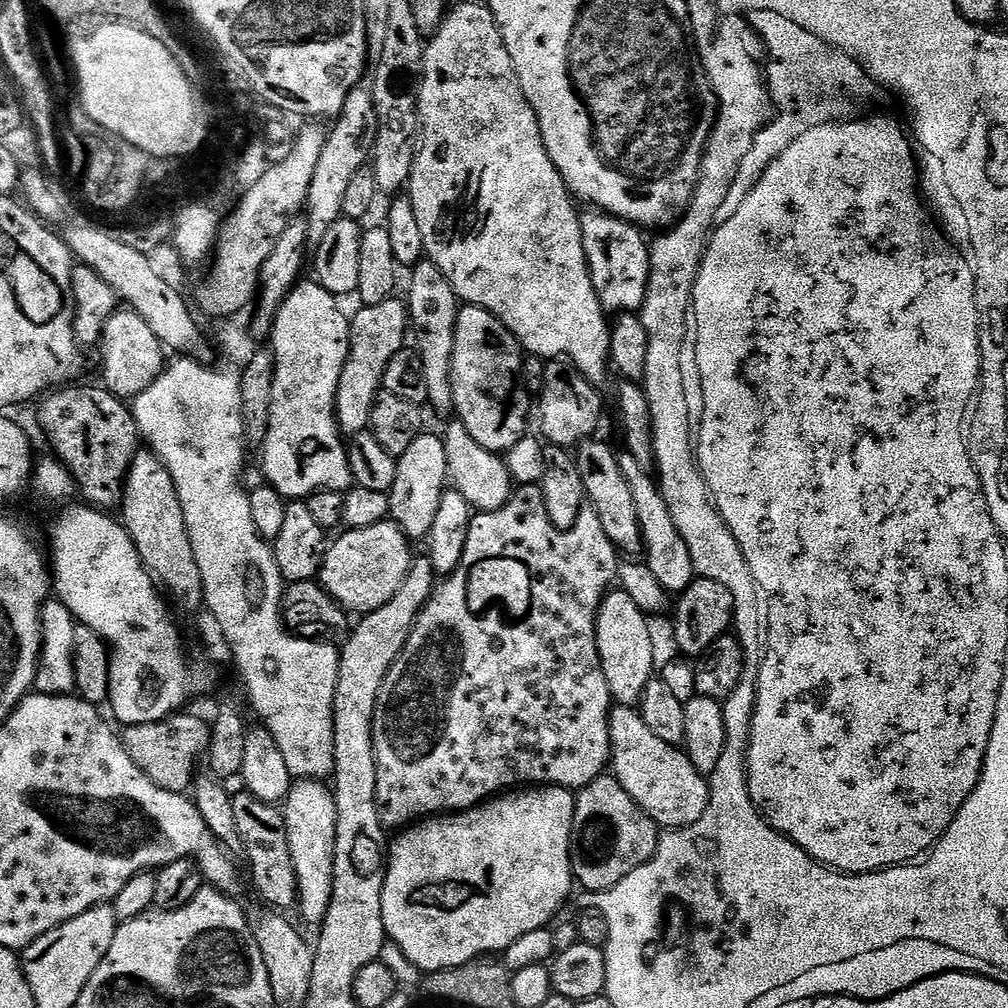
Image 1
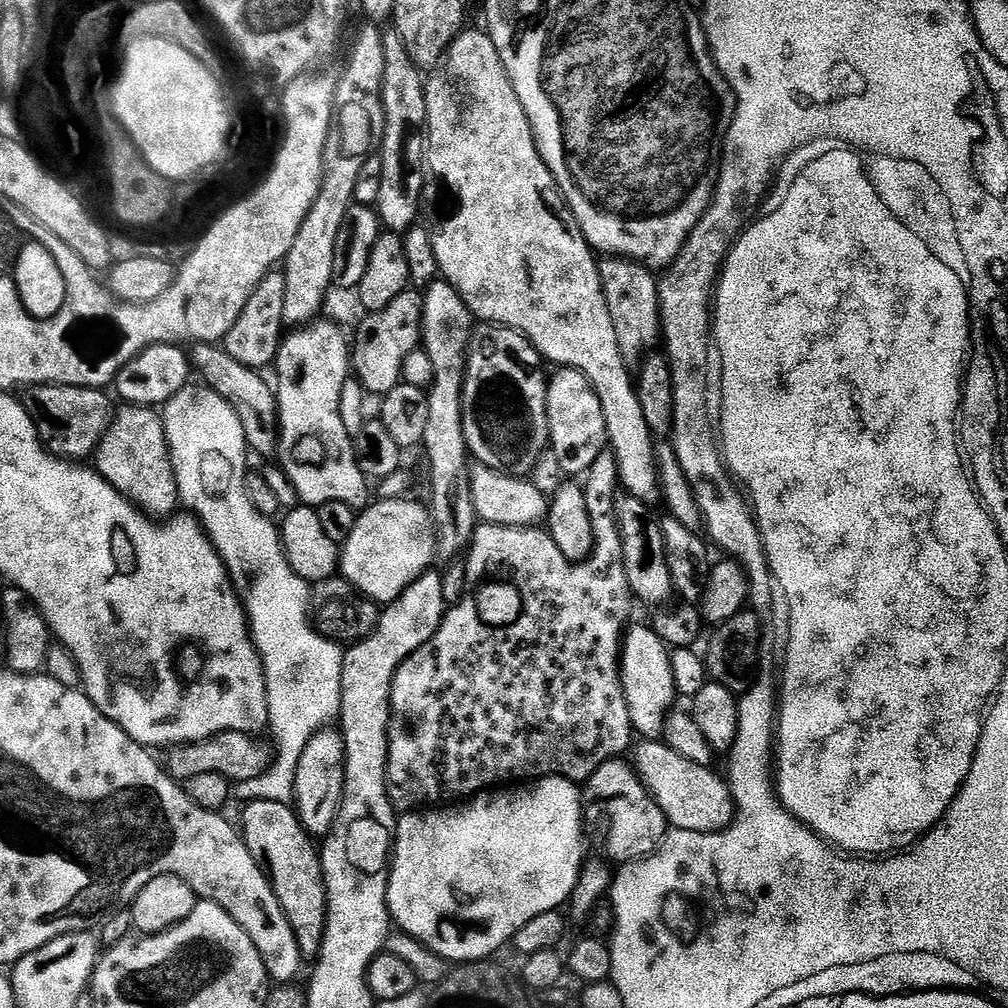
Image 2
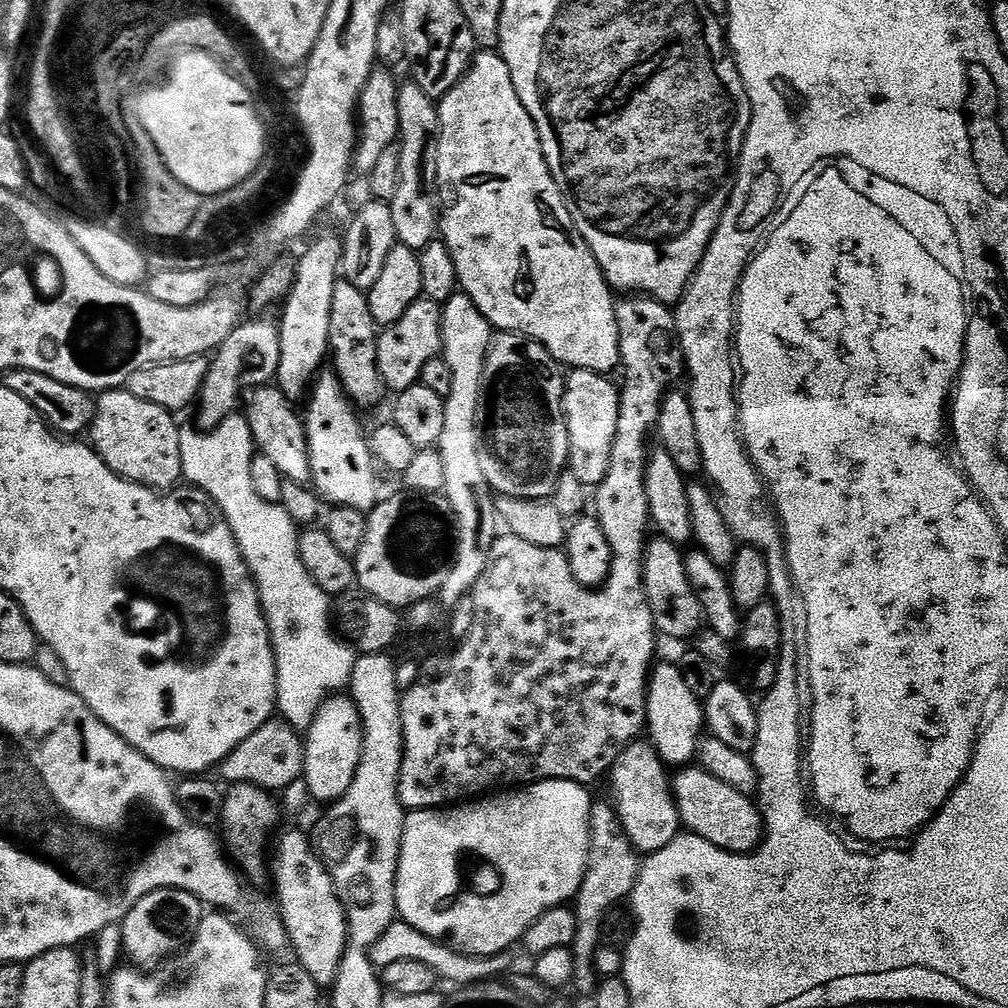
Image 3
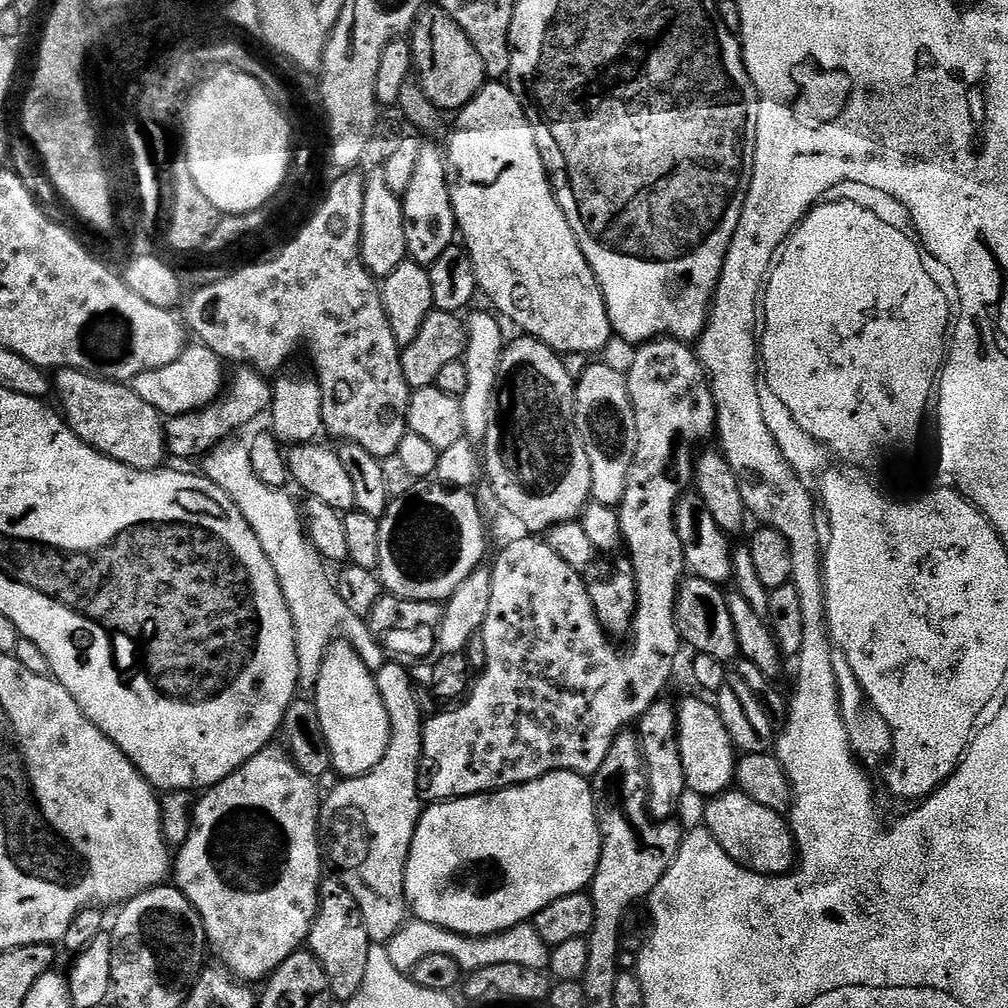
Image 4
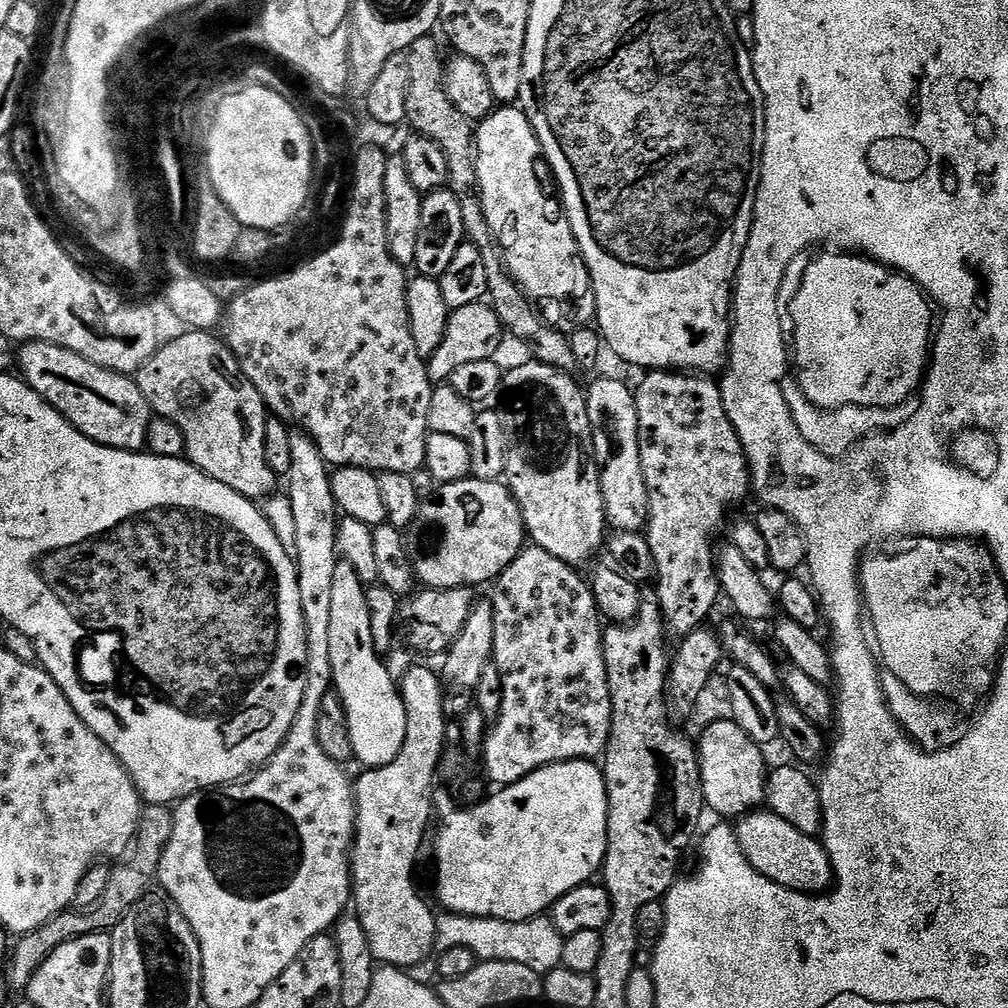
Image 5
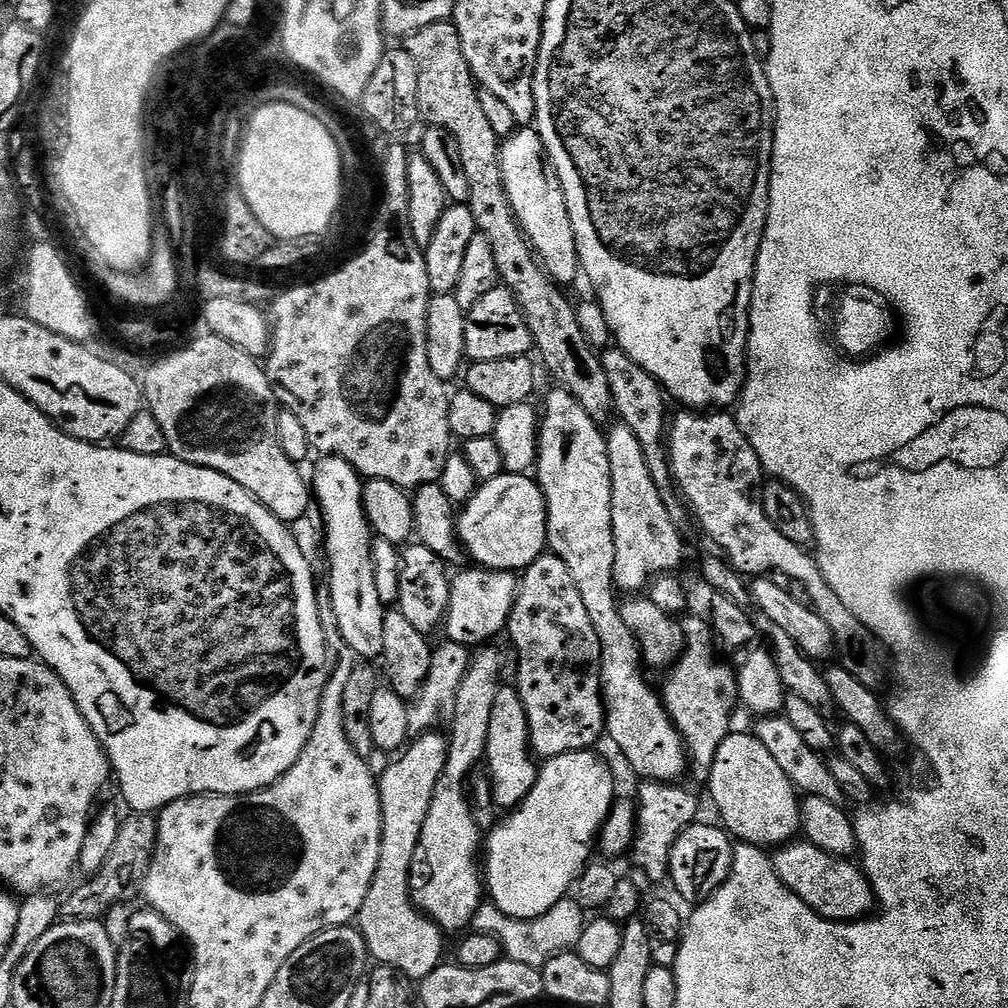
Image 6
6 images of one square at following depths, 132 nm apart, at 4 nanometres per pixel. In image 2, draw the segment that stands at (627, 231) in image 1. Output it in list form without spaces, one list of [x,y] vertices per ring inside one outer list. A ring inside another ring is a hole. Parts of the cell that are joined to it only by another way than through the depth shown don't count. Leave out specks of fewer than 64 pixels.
[[[605,255],[599,261],[600,278],[604,281],[604,297],[610,310],[610,322],[614,322],[614,334],[618,334],[618,346],[625,361],[639,361],[662,340],[660,323],[660,286],[658,276],[647,264],[629,260],[626,256]]]

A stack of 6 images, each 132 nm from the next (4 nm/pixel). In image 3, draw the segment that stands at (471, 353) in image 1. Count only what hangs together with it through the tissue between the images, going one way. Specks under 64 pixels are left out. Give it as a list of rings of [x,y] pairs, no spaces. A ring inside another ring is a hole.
[[[497,331],[492,337],[492,344],[486,354],[486,362],[482,370],[482,382],[480,383],[480,401],[476,407],[476,428],[482,433],[478,446],[478,462],[482,465],[482,474],[486,474],[486,482],[491,486],[493,493],[500,496],[513,496],[514,498],[526,498],[527,500],[546,500],[555,497],[556,487],[563,478],[568,468],[568,455],[570,454],[570,438],[568,427],[564,417],[564,382],[565,373],[562,371],[560,361],[555,360],[537,340],[531,340],[529,336],[519,336],[516,332]]]

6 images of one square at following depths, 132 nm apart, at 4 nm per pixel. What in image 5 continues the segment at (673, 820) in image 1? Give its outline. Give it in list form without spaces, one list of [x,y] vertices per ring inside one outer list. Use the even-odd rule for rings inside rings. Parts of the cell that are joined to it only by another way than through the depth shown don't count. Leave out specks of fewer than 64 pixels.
[[[753,810],[747,816],[741,816],[735,821],[734,831],[746,862],[750,862],[750,866],[754,866],[754,870],[758,870],[758,874],[770,878],[770,882],[778,882],[778,886],[786,886],[795,892],[824,894],[831,889],[834,883],[832,863],[826,854],[823,843],[815,836],[802,834],[802,830],[794,830],[794,826],[790,826],[790,822],[786,822],[786,818],[778,818],[778,814],[767,810]]]

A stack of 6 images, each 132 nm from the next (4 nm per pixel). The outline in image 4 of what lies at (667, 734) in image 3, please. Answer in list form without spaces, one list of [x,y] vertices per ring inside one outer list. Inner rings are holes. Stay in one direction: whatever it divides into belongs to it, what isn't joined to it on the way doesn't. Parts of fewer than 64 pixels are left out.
[[[699,695],[692,696],[689,700],[679,701],[678,711],[676,713],[676,741],[680,747],[680,757],[682,758],[682,770],[686,774],[688,783],[687,791],[689,793],[697,792],[703,798],[721,796],[733,787],[736,778],[736,766],[738,763],[738,749],[732,743],[730,734],[720,717],[719,707],[707,704]]]

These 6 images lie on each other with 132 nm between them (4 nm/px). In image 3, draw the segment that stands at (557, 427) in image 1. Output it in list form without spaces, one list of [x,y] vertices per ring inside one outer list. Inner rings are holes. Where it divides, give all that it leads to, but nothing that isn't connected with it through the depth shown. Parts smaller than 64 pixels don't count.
[[[574,368],[567,373],[564,382],[564,417],[570,438],[568,468],[586,486],[599,486],[610,470],[610,454],[614,450],[620,417],[620,388],[612,385],[607,375],[591,372],[585,368]]]

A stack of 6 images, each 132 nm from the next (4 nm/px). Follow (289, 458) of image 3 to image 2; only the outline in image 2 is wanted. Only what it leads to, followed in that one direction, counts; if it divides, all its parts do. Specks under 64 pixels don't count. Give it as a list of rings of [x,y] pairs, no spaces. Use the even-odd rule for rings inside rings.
[[[193,343],[190,348],[190,364],[200,371],[200,376],[207,387],[213,388],[219,396],[226,398],[242,422],[246,442],[253,453],[260,456],[275,457],[278,452],[278,413],[276,411],[276,394],[271,383],[263,380],[255,368],[230,358],[222,346],[216,344]]]

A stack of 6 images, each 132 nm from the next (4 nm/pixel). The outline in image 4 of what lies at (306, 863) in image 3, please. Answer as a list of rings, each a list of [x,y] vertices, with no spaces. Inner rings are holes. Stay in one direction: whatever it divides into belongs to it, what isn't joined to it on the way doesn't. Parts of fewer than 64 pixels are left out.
[[[325,879],[319,893],[320,905],[312,922],[306,948],[322,966],[328,979],[329,993],[335,999],[337,996],[341,1002],[347,1002],[360,995],[360,987],[366,978],[370,937],[358,910],[358,902],[354,902],[350,890],[346,890],[346,886],[339,879]]]

